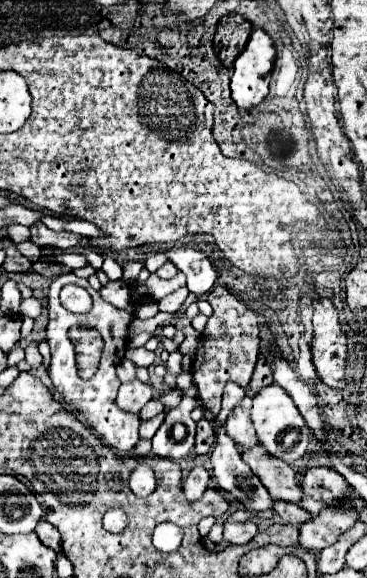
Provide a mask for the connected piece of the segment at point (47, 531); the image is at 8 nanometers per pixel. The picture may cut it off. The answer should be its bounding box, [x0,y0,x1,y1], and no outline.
[35,521,61,551]

